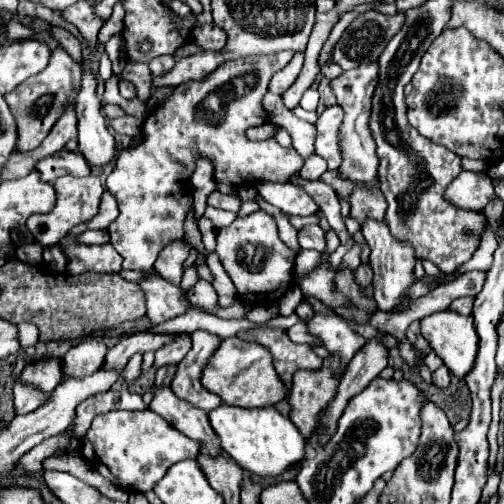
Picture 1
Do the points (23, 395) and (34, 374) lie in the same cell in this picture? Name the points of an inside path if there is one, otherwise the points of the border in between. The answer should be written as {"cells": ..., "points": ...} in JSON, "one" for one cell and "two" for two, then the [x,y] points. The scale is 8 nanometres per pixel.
{"cells":"two","points":[[19,378],[25,385],[30,385],[37,391],[51,393]]}

